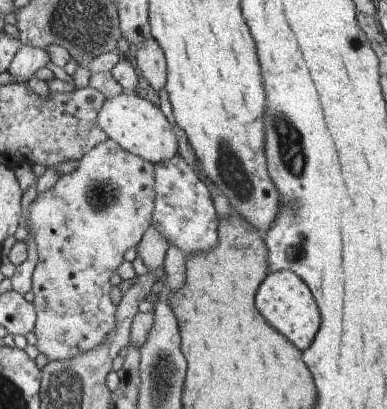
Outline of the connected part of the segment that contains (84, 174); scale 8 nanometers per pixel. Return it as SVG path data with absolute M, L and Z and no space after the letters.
M112 139L105 140L104 143L96 145L92 151L88 151L87 155L84 155L79 160L78 169L64 175L58 179L55 185L52 185L48 191L44 193L38 193L36 199L32 201L32 205L28 205L26 209L25 221L27 227L30 227L32 231L32 237L34 243L36 243L36 251L38 251L38 263L34 267L34 273L32 273L32 288L34 293L34 311L36 313L36 322L34 327L34 333L36 334L37 343L36 348L39 353L45 355L48 361L68 361L68 359L74 359L78 357L80 353L84 351L90 351L98 345L102 345L106 341L106 337L110 337L110 331L116 327L116 311L117 306L112 302L110 291L113 289L110 279L114 273L118 272L118 267L125 261L124 254L131 247L137 247L138 243L144 237L144 233L148 231L152 224L152 215L154 214L154 164L144 161L144 159L128 153L118 146L118 143L113 142Z

